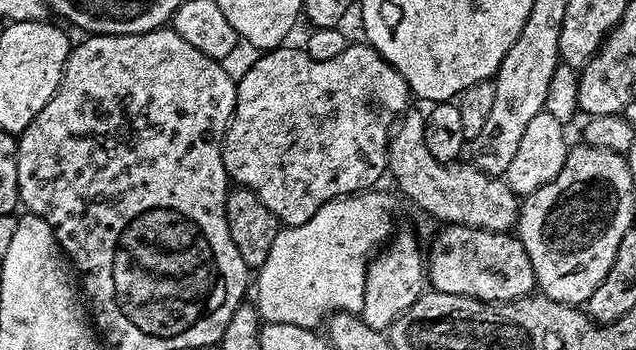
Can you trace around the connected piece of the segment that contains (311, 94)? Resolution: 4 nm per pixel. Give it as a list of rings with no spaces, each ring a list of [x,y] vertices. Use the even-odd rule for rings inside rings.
[[[291,44],[258,57],[235,88],[235,114],[223,138],[228,179],[236,187],[253,191],[284,227],[305,224],[335,198],[370,191],[387,170],[387,143],[393,123],[408,113],[407,101],[413,98],[405,76],[366,44],[349,44],[333,60],[313,60],[306,49],[294,50]]]

